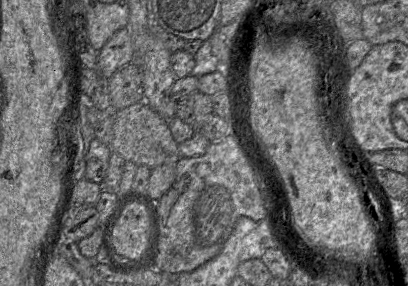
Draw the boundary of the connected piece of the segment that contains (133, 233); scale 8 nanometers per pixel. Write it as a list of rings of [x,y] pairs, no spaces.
[[[133,201],[126,205],[111,232],[117,254],[140,263],[147,255],[152,241],[152,220],[144,204]]]

